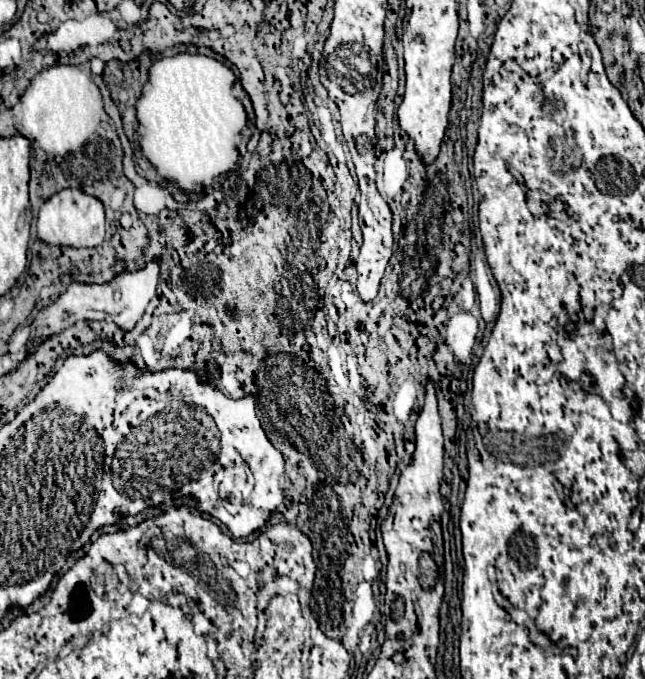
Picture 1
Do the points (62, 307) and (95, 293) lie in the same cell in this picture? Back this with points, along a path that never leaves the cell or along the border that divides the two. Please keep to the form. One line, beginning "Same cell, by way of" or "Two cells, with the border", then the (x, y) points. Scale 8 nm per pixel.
Same cell, by way of (78, 302)

